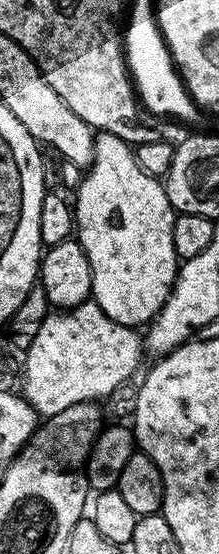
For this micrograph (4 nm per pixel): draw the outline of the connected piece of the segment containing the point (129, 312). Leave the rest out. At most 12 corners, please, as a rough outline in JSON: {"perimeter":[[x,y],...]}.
{"perimeter":[[95,137],[74,189],[91,296],[150,325],[181,263],[166,187]]}

